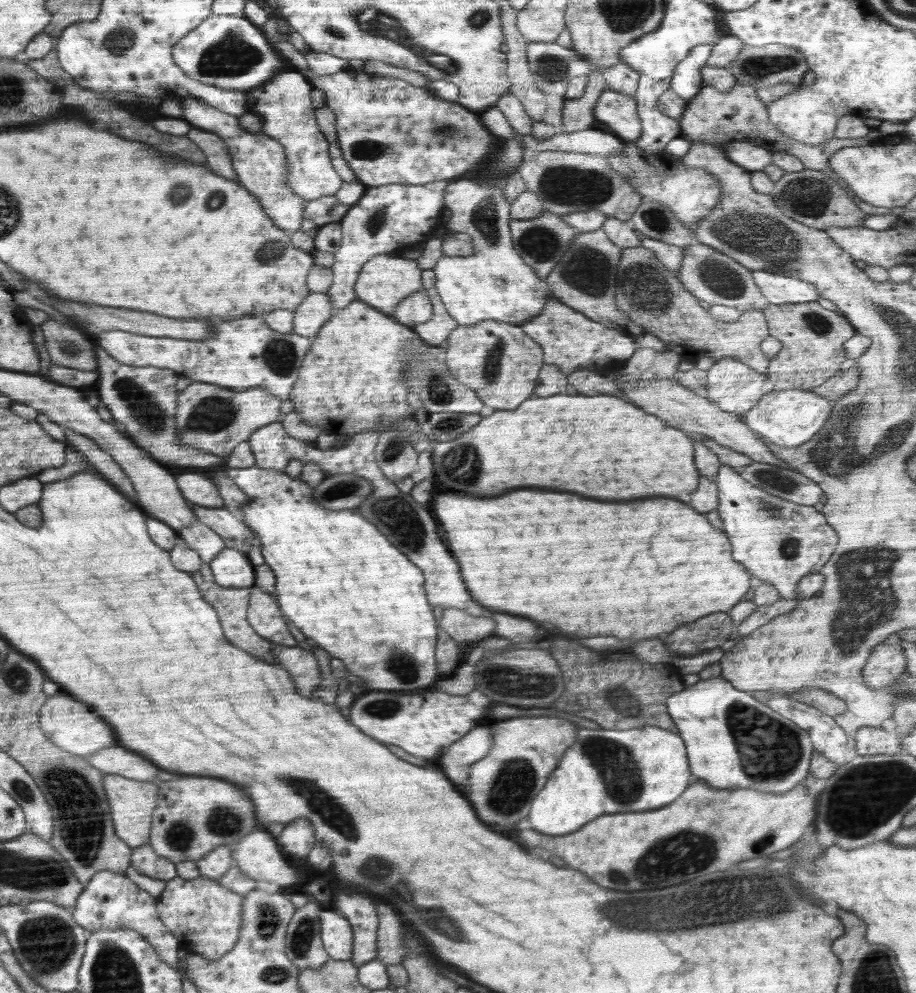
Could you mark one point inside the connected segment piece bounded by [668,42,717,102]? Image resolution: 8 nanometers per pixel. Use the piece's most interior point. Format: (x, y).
(686, 82)

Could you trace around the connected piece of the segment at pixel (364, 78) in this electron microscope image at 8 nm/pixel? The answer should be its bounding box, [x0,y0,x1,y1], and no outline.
[275,38,498,187]

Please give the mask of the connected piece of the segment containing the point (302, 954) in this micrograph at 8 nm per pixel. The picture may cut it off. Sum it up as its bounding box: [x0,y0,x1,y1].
[285,895,331,972]

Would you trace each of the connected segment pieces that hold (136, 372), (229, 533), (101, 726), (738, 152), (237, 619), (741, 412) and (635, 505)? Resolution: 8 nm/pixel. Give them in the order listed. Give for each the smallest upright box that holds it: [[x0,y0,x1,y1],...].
[[93,341,229,471],[190,504,260,553],[39,692,116,759],[723,141,772,171],[202,582,279,664],[707,358,768,418],[430,490,754,638]]

